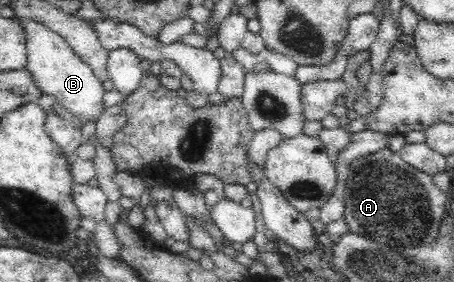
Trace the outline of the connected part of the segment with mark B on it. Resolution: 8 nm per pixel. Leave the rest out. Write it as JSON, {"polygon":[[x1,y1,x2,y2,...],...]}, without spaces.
{"polygon":[[20,19,27,34,28,67,27,71,33,76,33,81,41,94,54,96,54,101,67,109,80,122,94,122,104,115,104,93,107,85,100,82,92,69,84,64,72,52,63,36,48,30,35,20]]}

